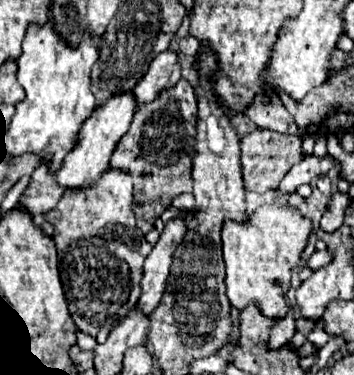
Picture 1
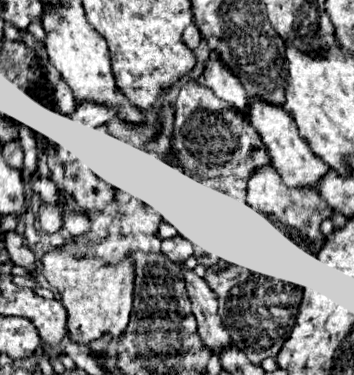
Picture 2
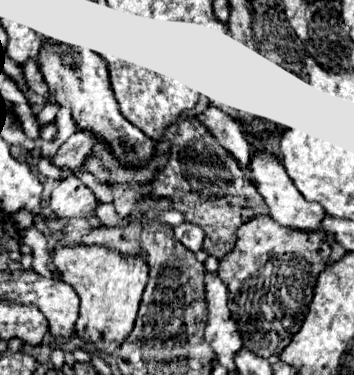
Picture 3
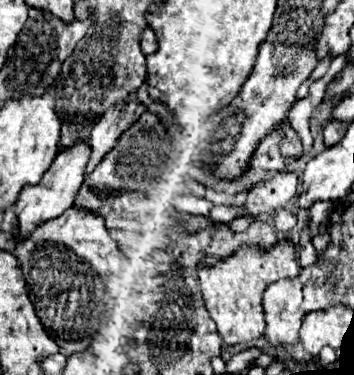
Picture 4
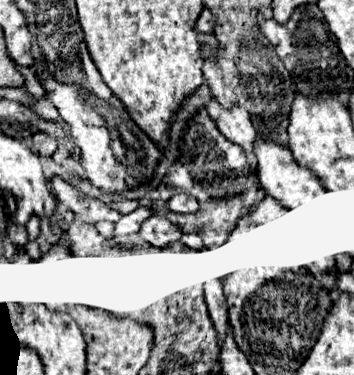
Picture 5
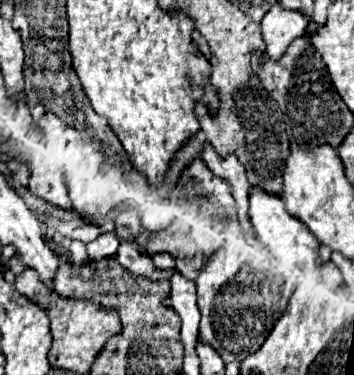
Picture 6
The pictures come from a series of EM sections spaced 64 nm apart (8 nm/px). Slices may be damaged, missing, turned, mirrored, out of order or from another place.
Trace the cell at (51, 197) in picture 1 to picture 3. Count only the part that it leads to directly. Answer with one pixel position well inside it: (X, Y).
(348, 233)

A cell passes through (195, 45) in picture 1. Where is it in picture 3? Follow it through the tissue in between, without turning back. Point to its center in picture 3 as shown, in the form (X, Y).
(221, 8)

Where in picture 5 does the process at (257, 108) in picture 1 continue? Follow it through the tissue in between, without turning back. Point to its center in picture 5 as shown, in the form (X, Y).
(43, 144)

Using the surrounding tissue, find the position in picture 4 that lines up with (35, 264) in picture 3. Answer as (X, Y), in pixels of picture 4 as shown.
(310, 252)

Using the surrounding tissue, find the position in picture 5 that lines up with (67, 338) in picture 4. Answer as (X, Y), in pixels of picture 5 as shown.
(275, 369)

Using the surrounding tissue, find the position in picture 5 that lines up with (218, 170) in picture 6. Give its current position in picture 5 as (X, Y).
(229, 140)

